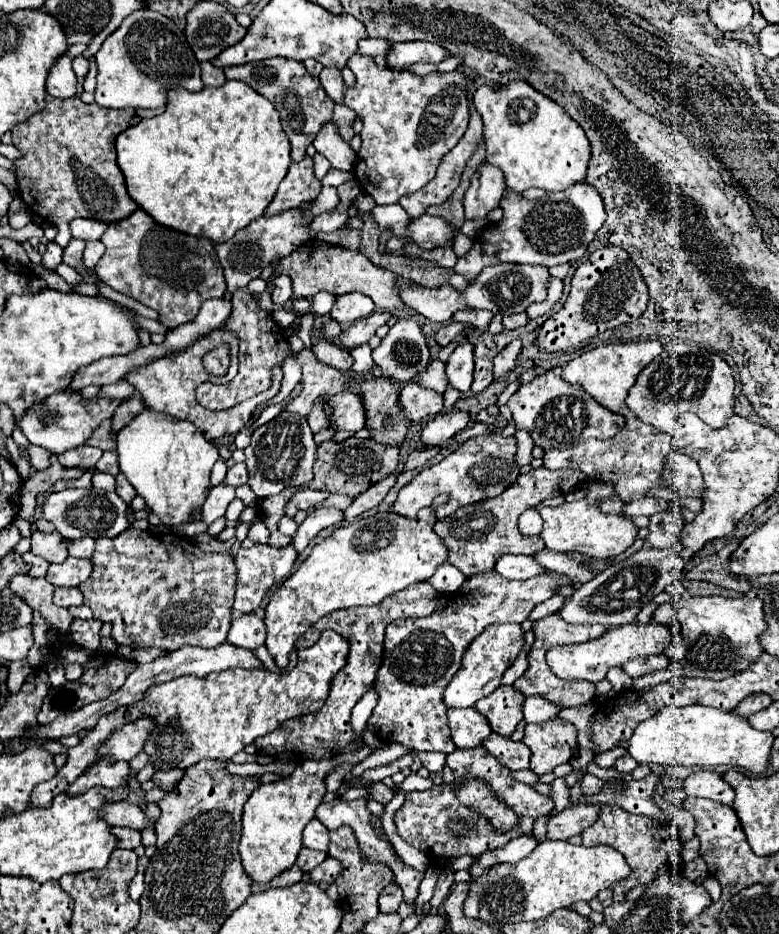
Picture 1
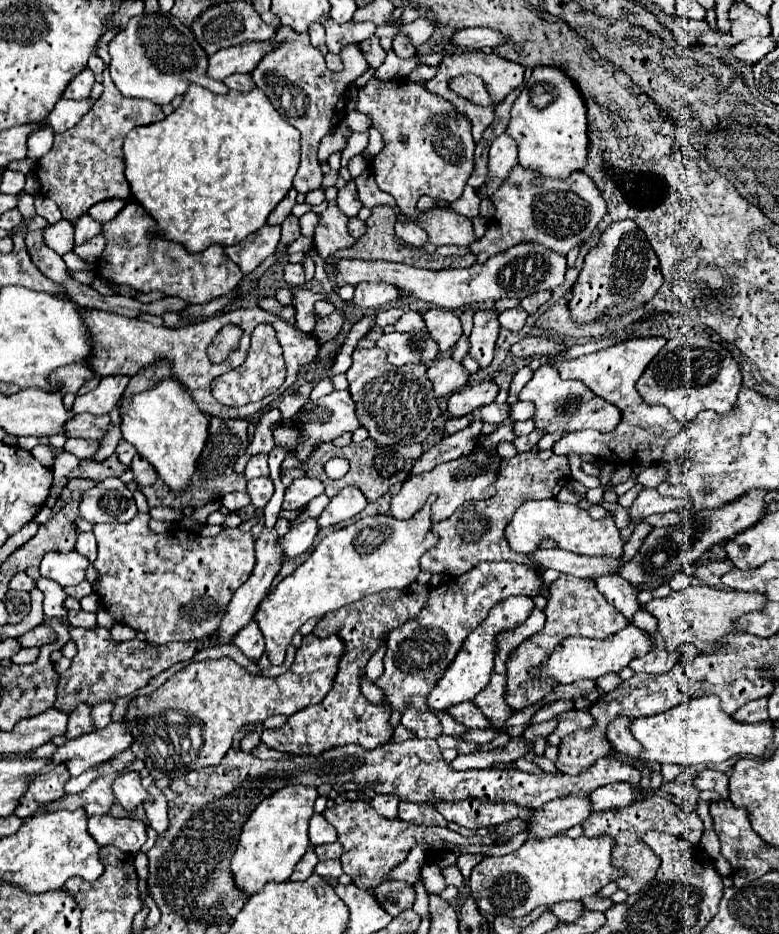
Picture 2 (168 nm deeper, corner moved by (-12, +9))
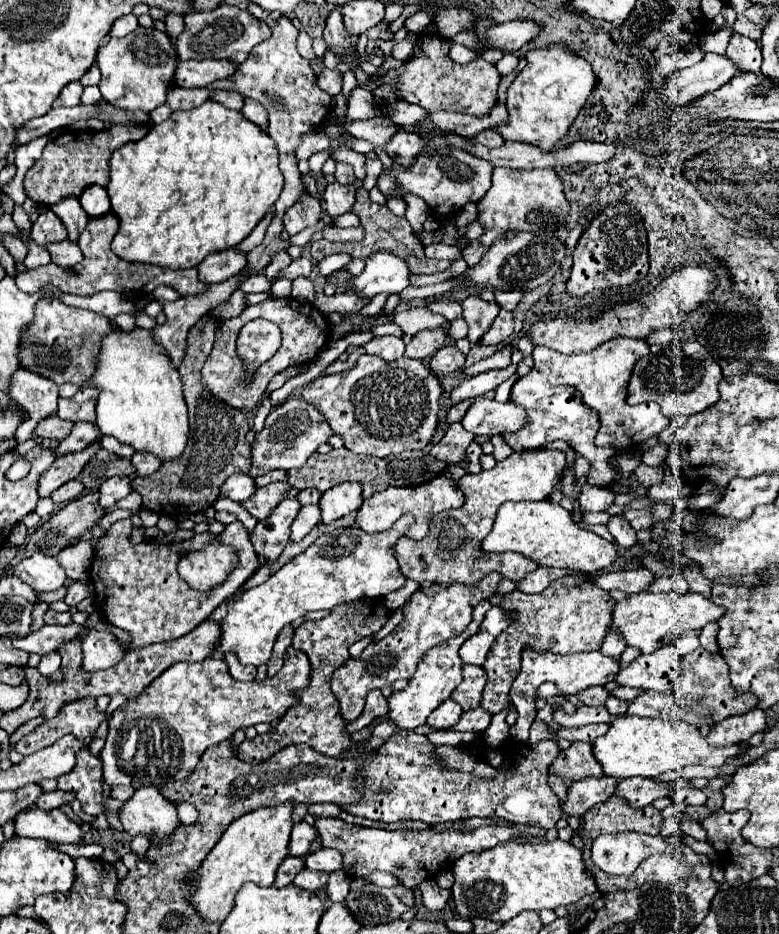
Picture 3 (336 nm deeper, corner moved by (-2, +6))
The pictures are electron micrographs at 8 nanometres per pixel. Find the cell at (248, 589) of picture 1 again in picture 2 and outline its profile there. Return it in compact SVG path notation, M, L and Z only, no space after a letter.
M307 518L301 524L297 524L295 528L291 528L289 534L285 534L281 538L285 558L295 558L301 552L307 552L307 548L313 544L313 538L317 536L317 532L319 532L317 518Z

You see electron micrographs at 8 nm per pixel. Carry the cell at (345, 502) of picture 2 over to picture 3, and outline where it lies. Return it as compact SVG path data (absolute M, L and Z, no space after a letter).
M341 483L321 495L321 523L337 521L353 511L357 511L363 503L361 485L357 483Z

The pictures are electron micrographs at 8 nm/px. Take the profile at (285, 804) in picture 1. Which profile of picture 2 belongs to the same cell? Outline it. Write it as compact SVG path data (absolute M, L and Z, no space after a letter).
M285 786L265 798L241 828L239 844L231 858L231 874L235 886L247 896L259 892L267 882L285 882L293 874L295 864L309 848L307 826L313 816L317 790L311 786Z

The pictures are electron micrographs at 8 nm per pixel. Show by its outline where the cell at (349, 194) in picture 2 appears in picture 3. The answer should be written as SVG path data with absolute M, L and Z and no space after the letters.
M355 181L353 185L341 185L341 183L329 183L323 197L325 197L325 211L331 217L331 227L335 223L335 219L347 211L351 211L351 207L355 205L355 191L361 185L361 181Z

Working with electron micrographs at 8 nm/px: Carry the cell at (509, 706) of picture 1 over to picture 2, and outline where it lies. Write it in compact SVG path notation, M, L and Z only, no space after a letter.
M497 672L491 674L491 682L473 698L473 702L495 726L501 726L513 714L505 702L505 676Z

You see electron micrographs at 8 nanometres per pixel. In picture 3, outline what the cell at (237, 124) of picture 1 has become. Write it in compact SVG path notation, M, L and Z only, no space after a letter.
M207 99L203 105L189 109L189 111L173 111L171 117L161 123L161 125L153 125L149 129L149 133L141 139L141 141L129 141L125 143L121 149L113 151L111 159L111 181L107 185L107 193L111 199L111 211L119 217L121 227L111 243L111 249L121 255L127 261L141 261L141 263L153 263L153 265L163 265L169 269L189 269L199 265L209 253L215 251L223 251L229 247L239 245L251 231L253 227L265 217L265 213L275 205L281 189L283 189L283 175L279 171L279 151L277 145L273 141L273 137L269 137L259 125L255 125L253 121L245 119L241 111L235 109L227 109L217 101Z

